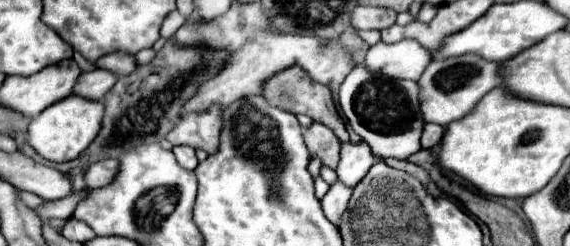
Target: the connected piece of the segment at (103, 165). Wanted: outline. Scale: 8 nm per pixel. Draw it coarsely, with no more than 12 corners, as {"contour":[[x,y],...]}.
{"contour":[[101,159],[83,173],[89,189],[109,185],[119,161]]}

